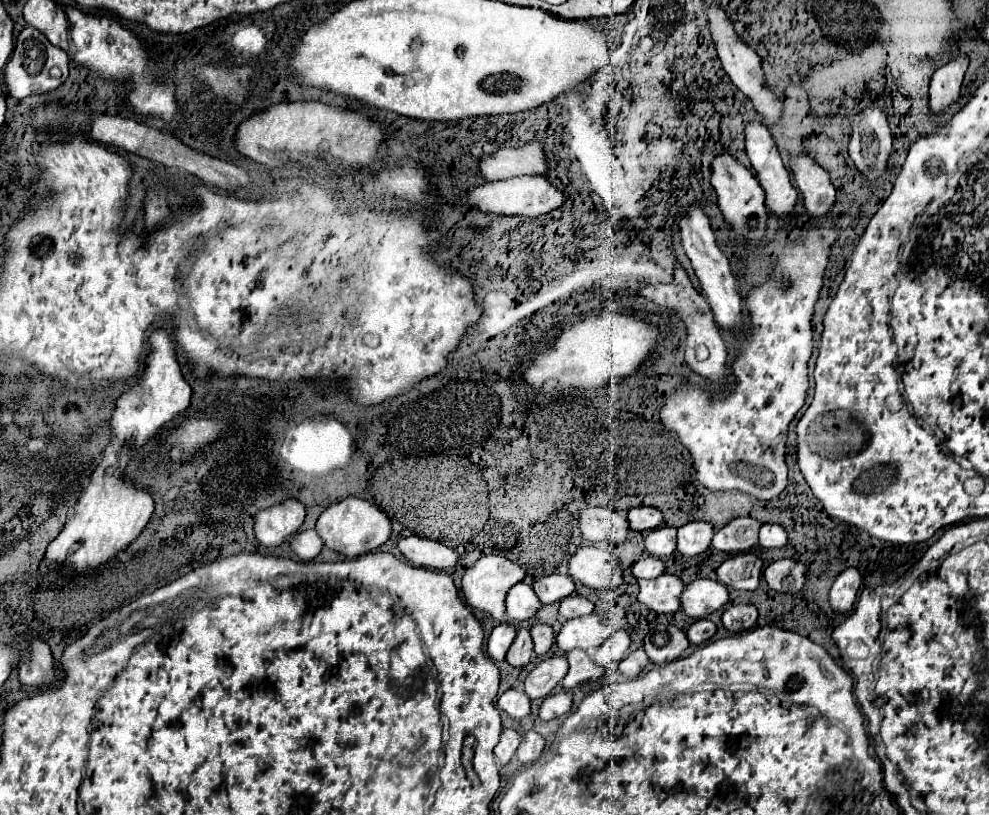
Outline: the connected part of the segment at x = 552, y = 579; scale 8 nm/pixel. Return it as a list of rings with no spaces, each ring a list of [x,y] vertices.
[[[547,575],[541,577],[533,583],[533,589],[537,593],[537,597],[541,599],[541,603],[555,603],[555,601],[563,601],[565,597],[573,595],[575,591],[575,583],[569,575]]]

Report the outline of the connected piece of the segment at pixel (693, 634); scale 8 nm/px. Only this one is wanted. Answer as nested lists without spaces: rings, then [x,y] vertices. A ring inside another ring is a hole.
[[[699,619],[695,621],[689,631],[687,631],[687,637],[691,641],[691,645],[703,645],[707,643],[711,637],[715,635],[715,623],[709,621],[709,619]]]

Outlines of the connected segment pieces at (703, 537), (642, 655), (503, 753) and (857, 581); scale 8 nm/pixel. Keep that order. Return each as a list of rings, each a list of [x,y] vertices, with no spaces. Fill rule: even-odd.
[[[693,521],[677,529],[677,551],[685,557],[701,555],[711,547],[715,529],[707,521]]]
[[[637,649],[637,651],[633,651],[629,657],[625,657],[625,659],[621,661],[619,671],[621,671],[627,679],[635,679],[635,677],[639,677],[639,675],[645,671],[647,665],[649,665],[647,653],[645,653],[643,649]]]
[[[505,729],[505,731],[501,733],[501,741],[499,741],[497,747],[495,747],[495,757],[497,757],[497,761],[499,761],[501,765],[507,765],[507,763],[515,757],[515,751],[517,751],[519,743],[521,743],[521,737],[517,735],[517,731]]]
[[[849,567],[843,573],[839,573],[829,593],[833,609],[839,613],[847,613],[853,607],[859,585],[861,585],[861,573],[857,571],[857,567]]]

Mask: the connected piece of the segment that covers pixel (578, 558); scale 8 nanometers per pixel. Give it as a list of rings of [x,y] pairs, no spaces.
[[[581,547],[569,561],[569,575],[591,589],[609,589],[625,583],[625,569],[619,559],[603,547]]]

